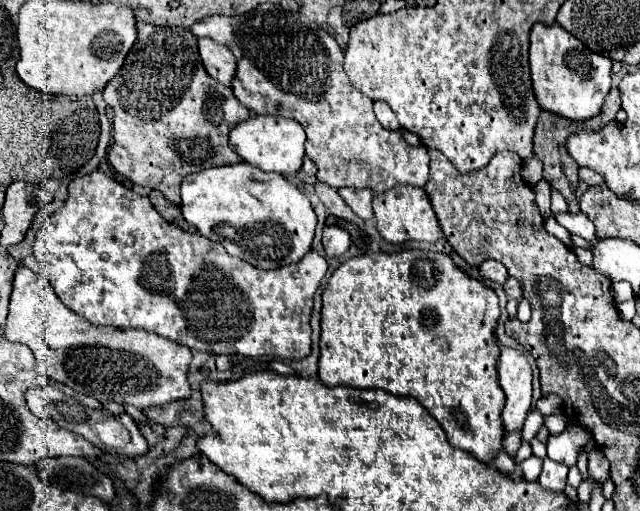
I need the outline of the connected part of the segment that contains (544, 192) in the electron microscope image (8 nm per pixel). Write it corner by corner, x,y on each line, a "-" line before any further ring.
540,180
534,186
534,192
536,192
536,204
540,208
540,214
544,216
544,220
548,220
552,216
552,212
550,212
550,184
546,180

